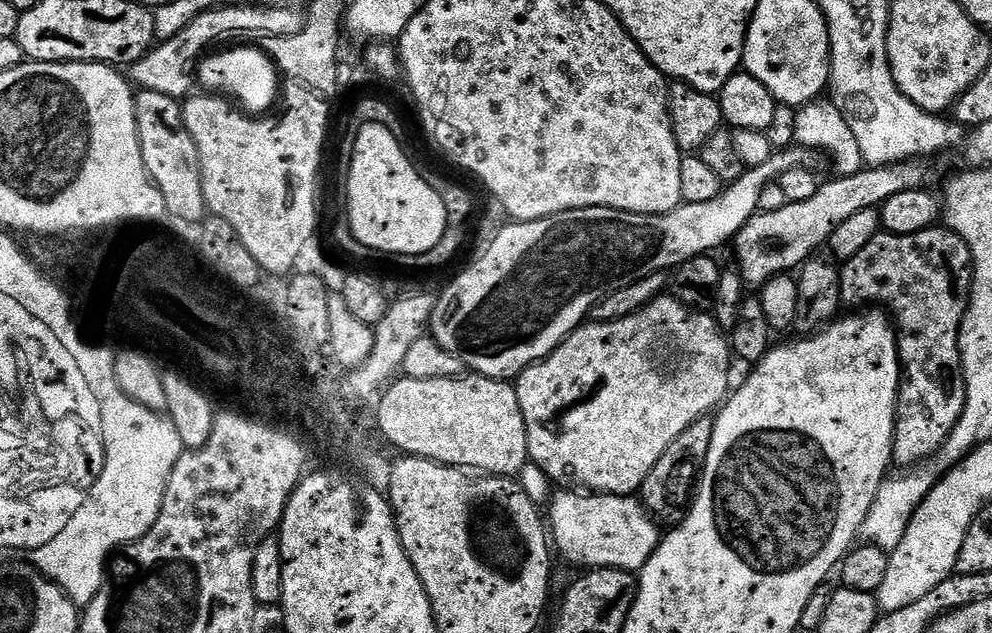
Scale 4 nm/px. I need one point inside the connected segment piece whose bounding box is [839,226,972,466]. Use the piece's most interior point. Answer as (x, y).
(923, 280)

